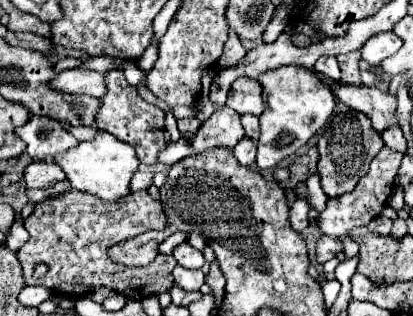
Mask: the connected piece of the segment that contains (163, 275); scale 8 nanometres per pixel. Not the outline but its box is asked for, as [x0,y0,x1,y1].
[18,190,176,300]

